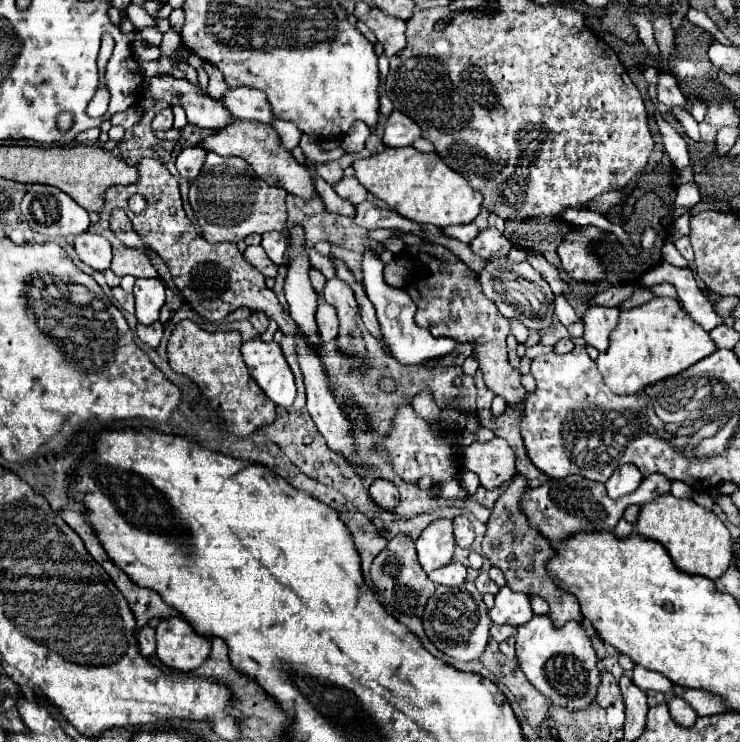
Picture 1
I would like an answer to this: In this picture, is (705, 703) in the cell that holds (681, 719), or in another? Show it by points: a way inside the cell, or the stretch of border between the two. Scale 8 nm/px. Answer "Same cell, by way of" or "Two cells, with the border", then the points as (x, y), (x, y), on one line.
Two cells, with the border (670, 696), (682, 698), (684, 702), (687, 702), (687, 704), (691, 706), (693, 710), (695, 710), (698, 717)

